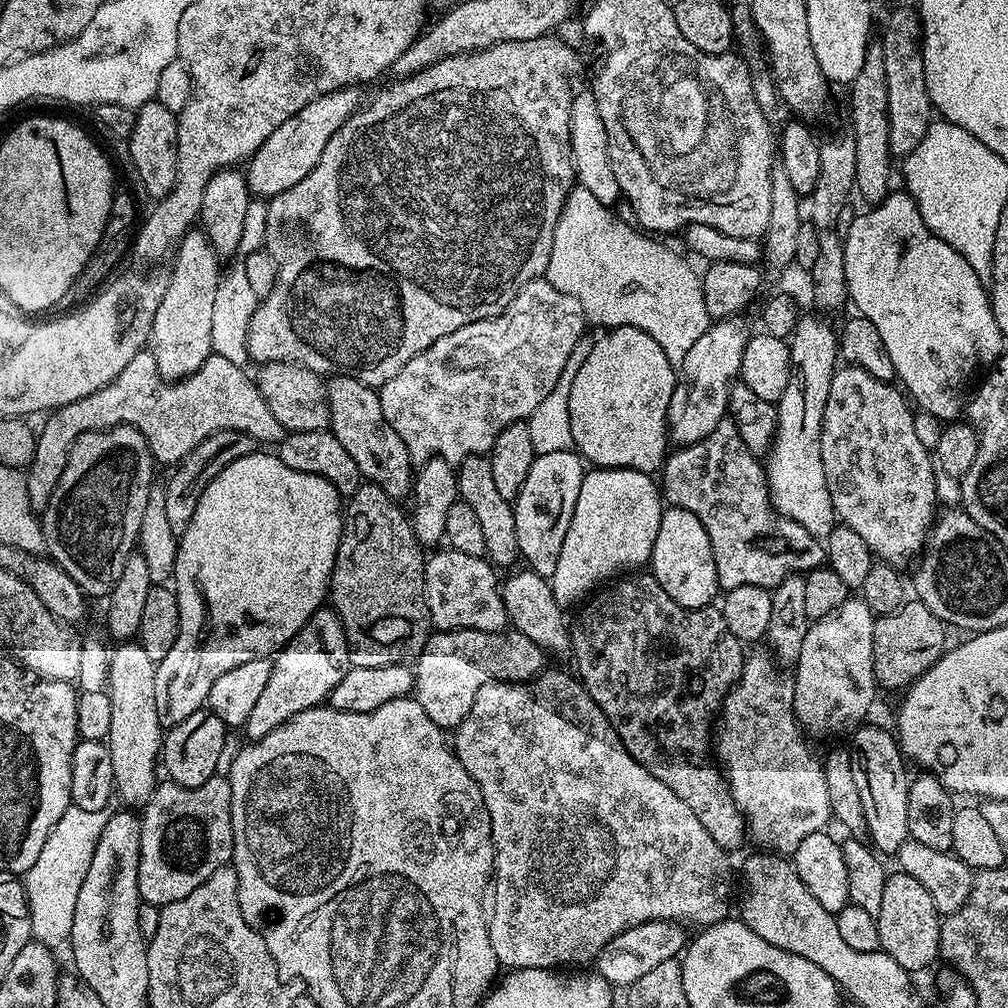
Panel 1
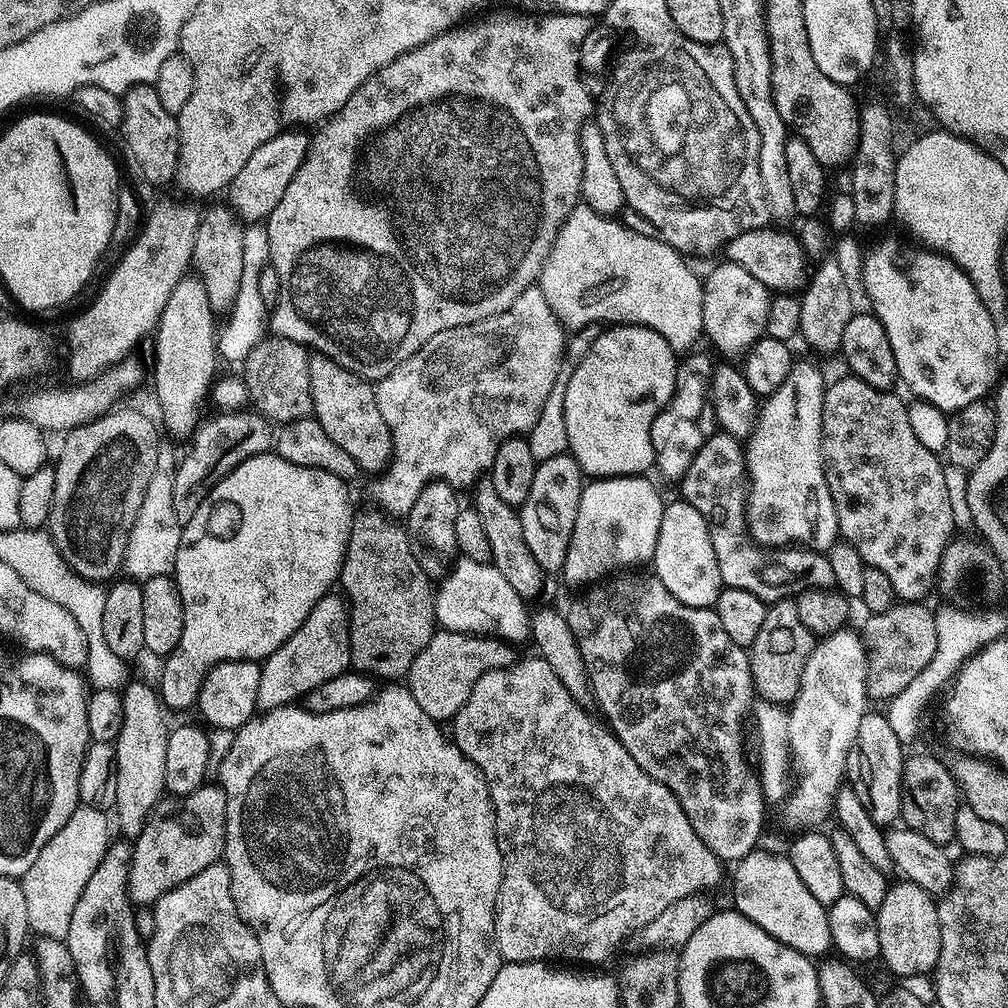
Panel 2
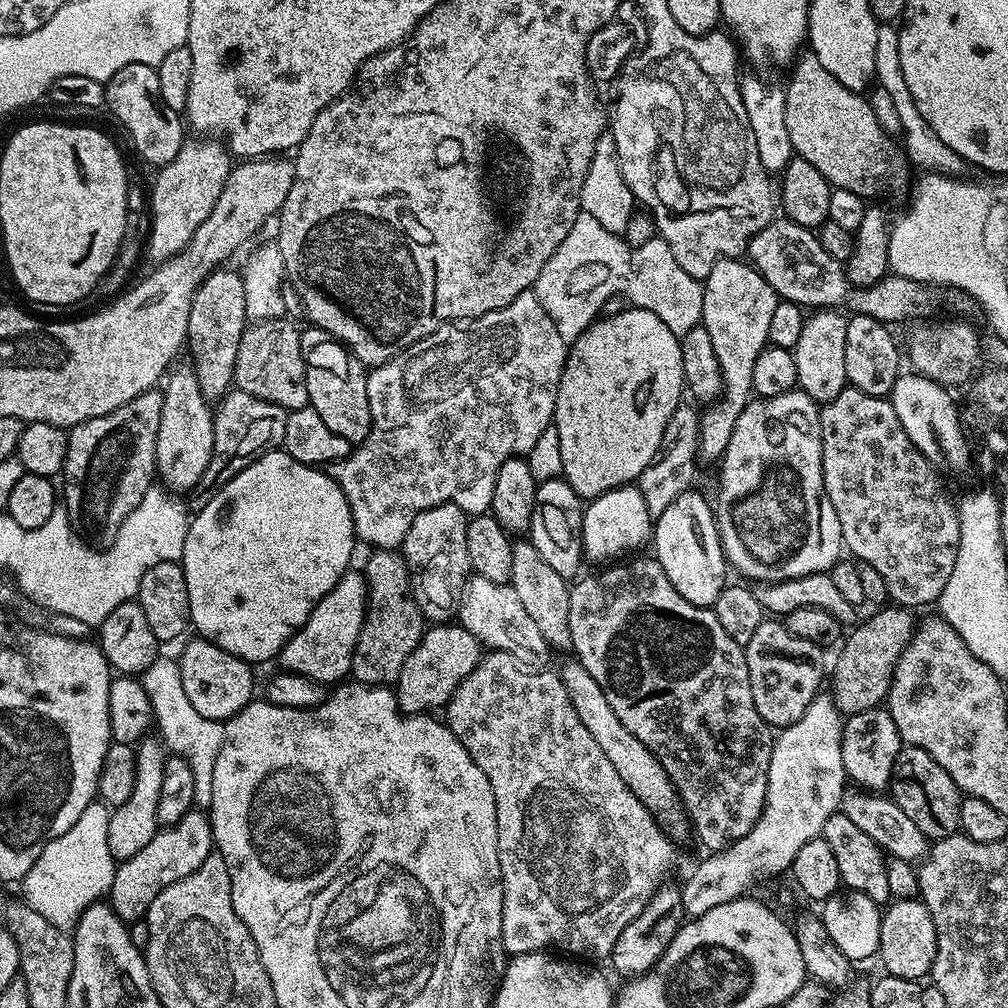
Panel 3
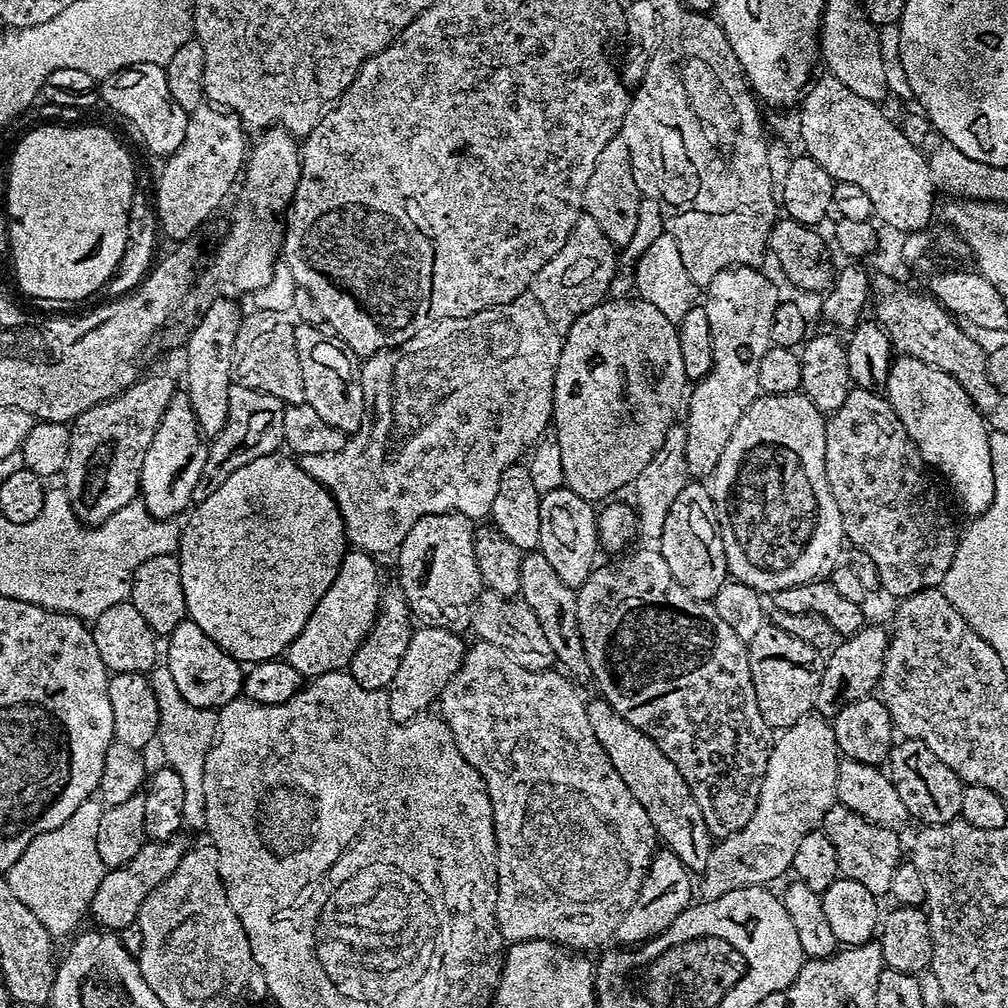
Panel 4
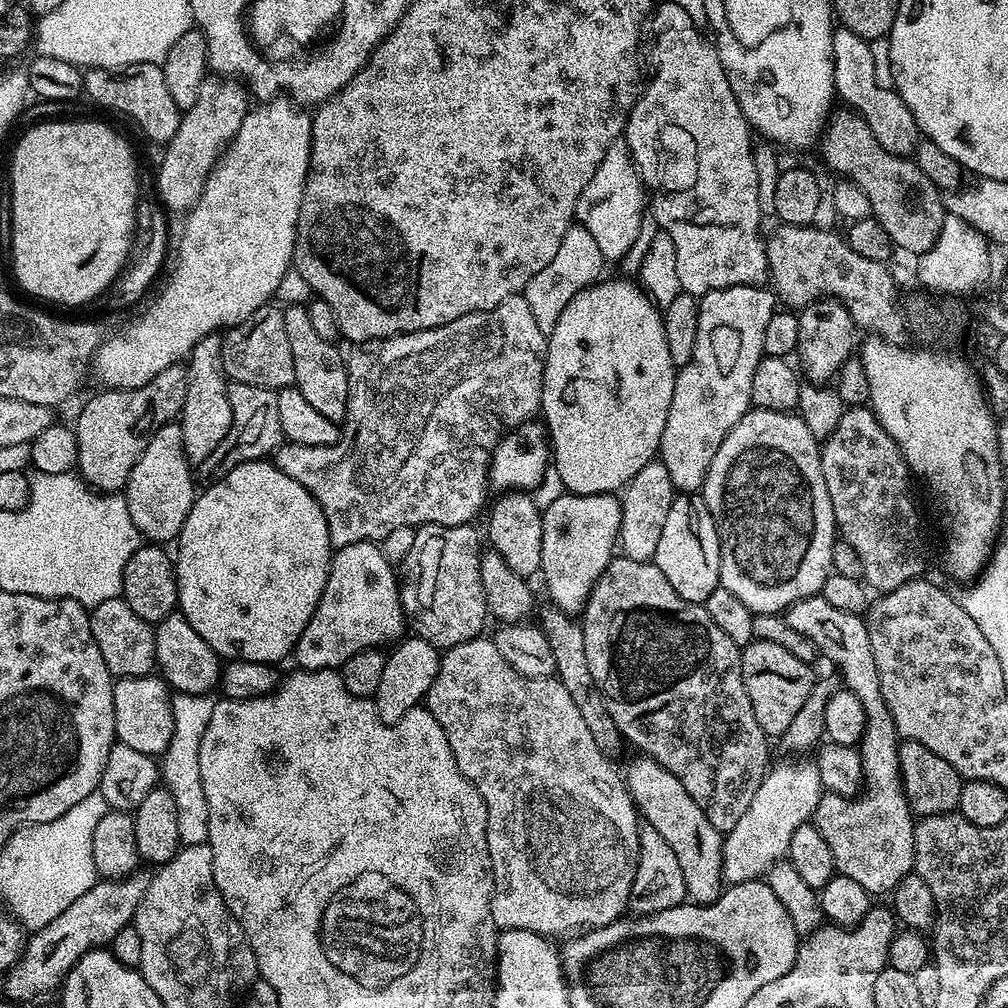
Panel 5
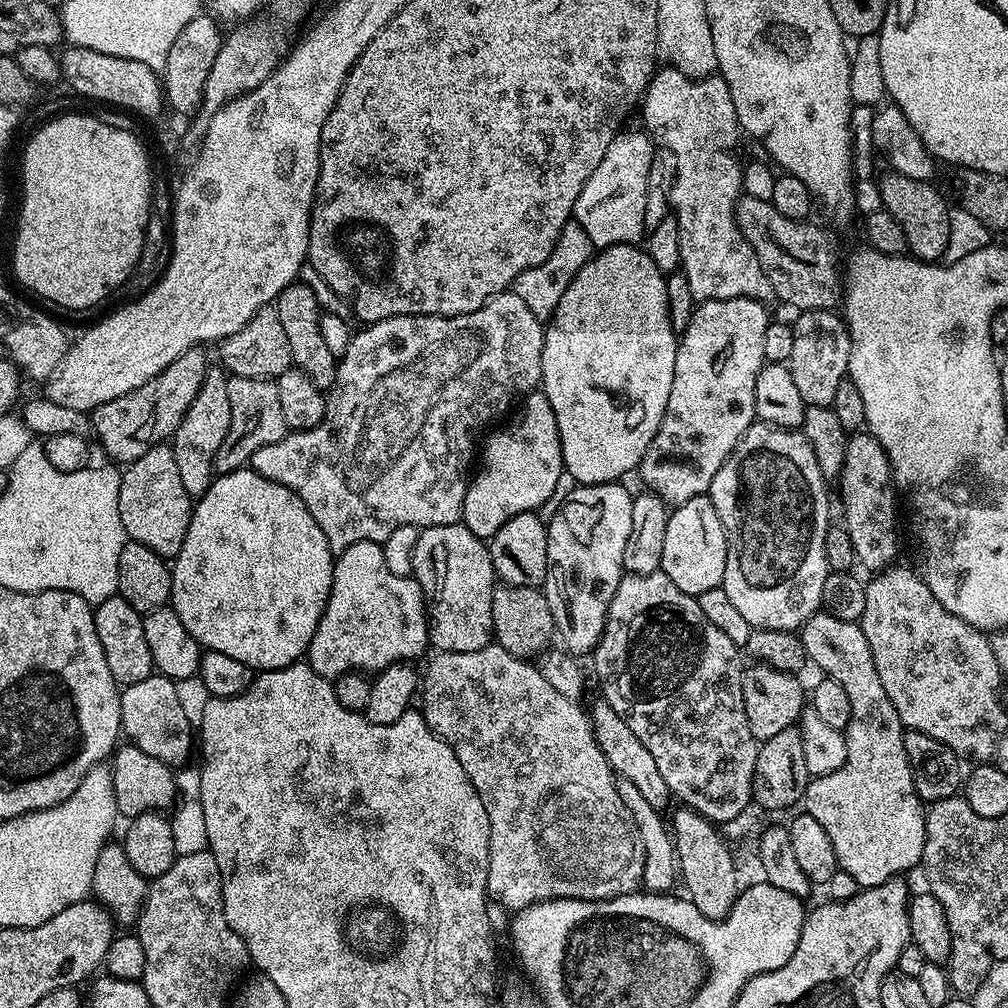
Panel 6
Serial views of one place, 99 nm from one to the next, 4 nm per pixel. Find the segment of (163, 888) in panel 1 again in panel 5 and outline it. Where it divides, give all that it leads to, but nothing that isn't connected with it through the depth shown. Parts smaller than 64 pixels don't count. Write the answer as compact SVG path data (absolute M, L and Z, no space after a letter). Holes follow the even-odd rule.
M137 870L123 880L101 879L82 898L70 902L50 926L35 929L27 937L24 951L21 952L13 968L7 969L4 980L4 993L13 1002L32 1000L43 992L59 989L64 976L78 962L82 954L93 948L111 945L118 930L129 927L136 919L136 911L142 902L142 894L148 889L149 873Z

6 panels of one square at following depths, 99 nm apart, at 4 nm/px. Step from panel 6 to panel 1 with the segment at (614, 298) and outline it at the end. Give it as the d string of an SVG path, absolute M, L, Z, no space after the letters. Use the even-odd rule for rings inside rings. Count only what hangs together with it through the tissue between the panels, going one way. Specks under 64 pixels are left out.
M629 327L614 328L605 331L603 335L604 337L601 340L597 339L593 343L586 362L582 362L582 367L579 368L578 374L574 374L574 386L570 386L570 430L572 431L572 442L575 451L592 466L599 466L600 468L633 468L636 472L659 473L666 459L664 440L666 444L666 437L668 436L668 407L670 406L670 398L674 394L677 369L668 361L666 354L662 354L662 346L658 346L658 342L654 342L654 338L650 338L650 334L646 334L642 330Z

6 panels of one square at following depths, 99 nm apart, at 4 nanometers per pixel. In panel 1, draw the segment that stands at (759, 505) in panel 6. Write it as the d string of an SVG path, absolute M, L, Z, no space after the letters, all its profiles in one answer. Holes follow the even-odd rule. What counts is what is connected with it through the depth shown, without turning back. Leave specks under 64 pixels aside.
M801 315L790 337L792 350L792 377L786 386L786 394L778 401L776 413L776 434L773 445L766 455L766 471L768 473L768 493L772 498L772 506L780 515L798 522L810 535L827 538L830 530L837 523L836 512L832 508L830 490L826 486L826 474L820 457L820 431L822 430L822 414L826 410L826 394L830 394L832 375L838 367L838 332L835 327L823 324L816 316Z

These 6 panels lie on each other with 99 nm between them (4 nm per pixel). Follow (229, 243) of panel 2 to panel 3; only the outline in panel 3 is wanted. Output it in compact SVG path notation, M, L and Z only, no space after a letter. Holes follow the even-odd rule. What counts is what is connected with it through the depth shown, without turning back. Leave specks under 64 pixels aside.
M220 266L197 284L190 306L186 352L192 355L190 367L206 401L218 402L233 387L238 342L248 323L244 278L239 271L231 272L228 266Z

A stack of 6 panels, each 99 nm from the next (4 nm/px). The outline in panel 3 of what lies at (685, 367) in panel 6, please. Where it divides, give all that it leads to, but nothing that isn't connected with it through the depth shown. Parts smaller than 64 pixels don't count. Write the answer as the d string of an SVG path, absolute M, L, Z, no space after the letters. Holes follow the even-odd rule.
M740 258L720 260L710 270L708 277L703 280L704 305L702 306L702 326L706 334L714 342L714 354L718 354L718 366L724 379L722 395L707 405L708 409L700 412L700 433L698 434L697 457L708 464L715 465L730 446L730 434L734 434L734 426L742 414L742 410L750 403L753 395L752 375L754 362L760 351L768 344L770 334L770 318L774 315L774 306L777 302L776 291L770 286L762 273L758 272L751 263Z

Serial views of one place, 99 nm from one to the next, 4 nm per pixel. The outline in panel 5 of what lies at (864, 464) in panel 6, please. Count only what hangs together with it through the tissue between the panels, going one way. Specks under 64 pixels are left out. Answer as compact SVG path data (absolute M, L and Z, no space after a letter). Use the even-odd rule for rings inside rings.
M845 407L842 422L823 441L820 450L822 478L826 478L826 490L830 494L830 506L834 510L836 530L839 539L850 542L862 558L864 571L863 583L869 589L883 594L898 590L911 580L919 580L924 572L924 532L920 529L920 512L916 509L916 500L912 497L914 477L912 469L904 461L900 448L882 426L871 407Z

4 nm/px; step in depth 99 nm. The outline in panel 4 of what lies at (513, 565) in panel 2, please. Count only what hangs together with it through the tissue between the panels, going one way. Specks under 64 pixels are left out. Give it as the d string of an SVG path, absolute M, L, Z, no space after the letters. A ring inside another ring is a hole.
M533 550L520 562L520 596L526 606L538 618L538 626L542 626L542 634L546 634L546 642L550 642L553 661L562 669L565 676L573 682L592 680L590 662L586 658L584 643L578 630L576 617L576 592L565 587L556 574L550 562L539 550Z

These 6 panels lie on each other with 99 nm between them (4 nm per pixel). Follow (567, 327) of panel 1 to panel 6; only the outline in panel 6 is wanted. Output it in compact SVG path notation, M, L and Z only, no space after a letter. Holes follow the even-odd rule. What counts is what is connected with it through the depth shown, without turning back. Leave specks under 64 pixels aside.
M509 290L498 294L490 302L486 302L478 310L474 310L470 314L462 314L461 316L395 316L394 318L386 318L379 320L377 324L369 324L361 327L353 335L350 346L346 346L346 354L339 357L336 365L336 380L332 383L330 391L326 396L324 406L324 422L313 428L301 428L299 430L289 431L288 435L284 436L278 442L270 442L270 446L262 446L262 450L254 453L250 461L250 467L253 472L262 474L262 478L266 478L270 482L278 482L282 486L286 486L290 490L294 490L294 494L298 494L298 498L302 498L302 502L306 502L306 510L310 510L310 514L314 518L314 522L318 522L318 526L322 526L322 534L326 534L328 545L332 547L333 553L338 554L342 550L346 550L346 546L354 546L354 542L362 542L363 540L375 540L377 542L385 542L395 534L399 528L408 528L413 524L416 530L433 528L434 526L442 526L443 524L455 524L460 520L460 511L462 510L462 502L466 498L466 490L470 483L470 469L474 464L474 457L478 452L478 441L481 439L480 428L487 429L489 427L488 419L491 416L500 416L512 404L512 399L515 398L516 392L519 394L527 394L540 384L540 375L542 374L542 346L544 345L544 329L545 325L538 319L534 318L534 314L530 314L530 309L526 306L526 302L522 302L522 298L518 298L515 290Z

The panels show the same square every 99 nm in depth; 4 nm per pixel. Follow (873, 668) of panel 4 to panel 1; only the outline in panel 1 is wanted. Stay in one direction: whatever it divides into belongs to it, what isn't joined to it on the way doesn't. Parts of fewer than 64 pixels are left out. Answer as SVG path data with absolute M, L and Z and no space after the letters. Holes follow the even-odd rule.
M906 602L896 612L885 616L875 617L876 625L872 635L872 649L874 650L874 674L876 683L881 689L900 688L907 689L917 677L921 676L927 668L938 663L946 651L944 632L946 625L926 606L919 602Z

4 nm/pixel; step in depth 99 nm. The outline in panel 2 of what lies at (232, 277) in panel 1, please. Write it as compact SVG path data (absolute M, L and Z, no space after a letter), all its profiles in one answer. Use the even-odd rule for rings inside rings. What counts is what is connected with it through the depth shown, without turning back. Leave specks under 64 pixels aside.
M252 222L244 228L242 234L242 282L238 286L238 294L236 301L232 303L230 313L227 315L228 325L223 325L222 333L218 338L218 356L221 361L236 360L243 362L250 354L250 350L254 350L254 346L258 346L258 342L263 340L270 328L270 305L262 300L261 287L259 286L259 275L262 274L264 268L270 264L270 238L268 237L267 227L260 222Z

